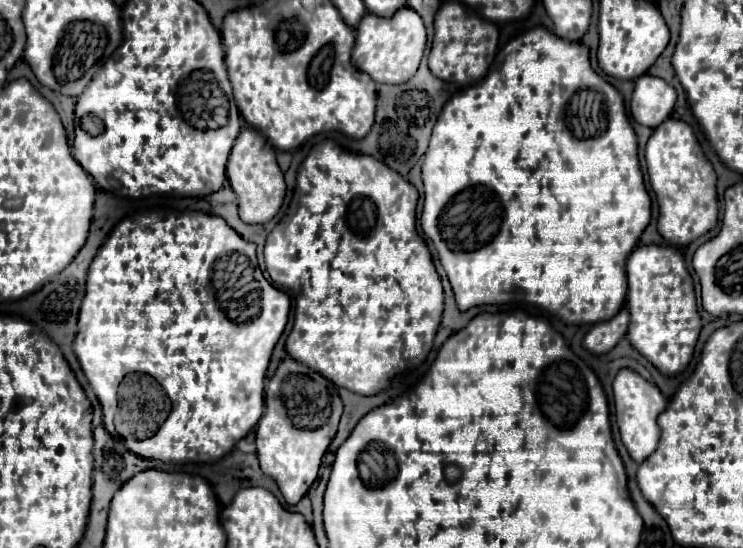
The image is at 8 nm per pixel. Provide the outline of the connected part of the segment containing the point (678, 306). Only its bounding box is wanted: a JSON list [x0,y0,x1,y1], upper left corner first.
[626,246,702,376]

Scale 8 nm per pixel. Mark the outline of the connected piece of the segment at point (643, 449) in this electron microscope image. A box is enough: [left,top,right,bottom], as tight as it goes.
[614,368,668,464]

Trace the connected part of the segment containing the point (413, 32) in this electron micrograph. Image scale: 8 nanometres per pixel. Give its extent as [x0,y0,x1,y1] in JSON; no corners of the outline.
[352,8,426,84]

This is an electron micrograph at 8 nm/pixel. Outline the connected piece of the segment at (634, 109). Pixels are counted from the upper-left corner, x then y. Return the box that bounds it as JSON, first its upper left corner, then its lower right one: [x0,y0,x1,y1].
[630,74,676,128]

